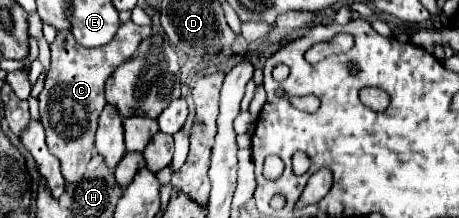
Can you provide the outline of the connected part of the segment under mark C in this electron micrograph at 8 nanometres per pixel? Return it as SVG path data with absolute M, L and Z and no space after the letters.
M132 21L122 23L116 37L104 45L86 49L78 45L70 31L58 31L52 49L52 67L46 75L44 89L38 97L42 125L46 129L46 145L50 153L60 159L62 175L66 183L78 183L86 171L88 161L94 153L94 133L98 127L98 117L106 105L104 83L116 71L118 65L132 59L140 41L152 35L150 27L138 27Z

